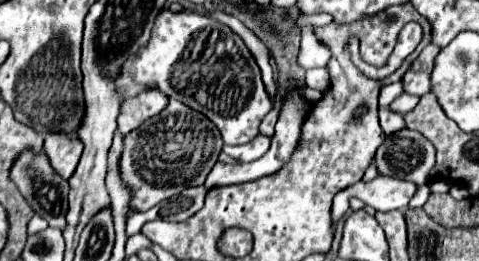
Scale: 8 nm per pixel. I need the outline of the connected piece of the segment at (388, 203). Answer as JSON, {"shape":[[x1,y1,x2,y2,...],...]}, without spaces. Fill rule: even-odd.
{"shape":[[378,175,374,181,358,181,356,185,348,187,346,191,340,191,334,197,332,205,332,227,335,234,337,222,344,215,344,205,348,205,350,197,358,197,366,205,374,207,376,211,392,211,392,209,406,209,408,201,414,197,416,185,412,181,396,179,396,177,384,177]]}

